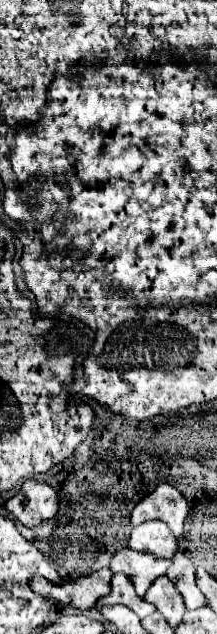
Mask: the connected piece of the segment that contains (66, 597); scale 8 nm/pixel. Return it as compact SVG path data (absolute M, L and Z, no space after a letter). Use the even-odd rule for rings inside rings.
M101 568L93 574L81 576L77 580L67 580L61 584L51 584L41 576L35 576L31 580L31 588L35 594L51 598L51 602L69 604L77 610L91 610L97 606L97 600L111 590L109 582L111 582L109 568Z

